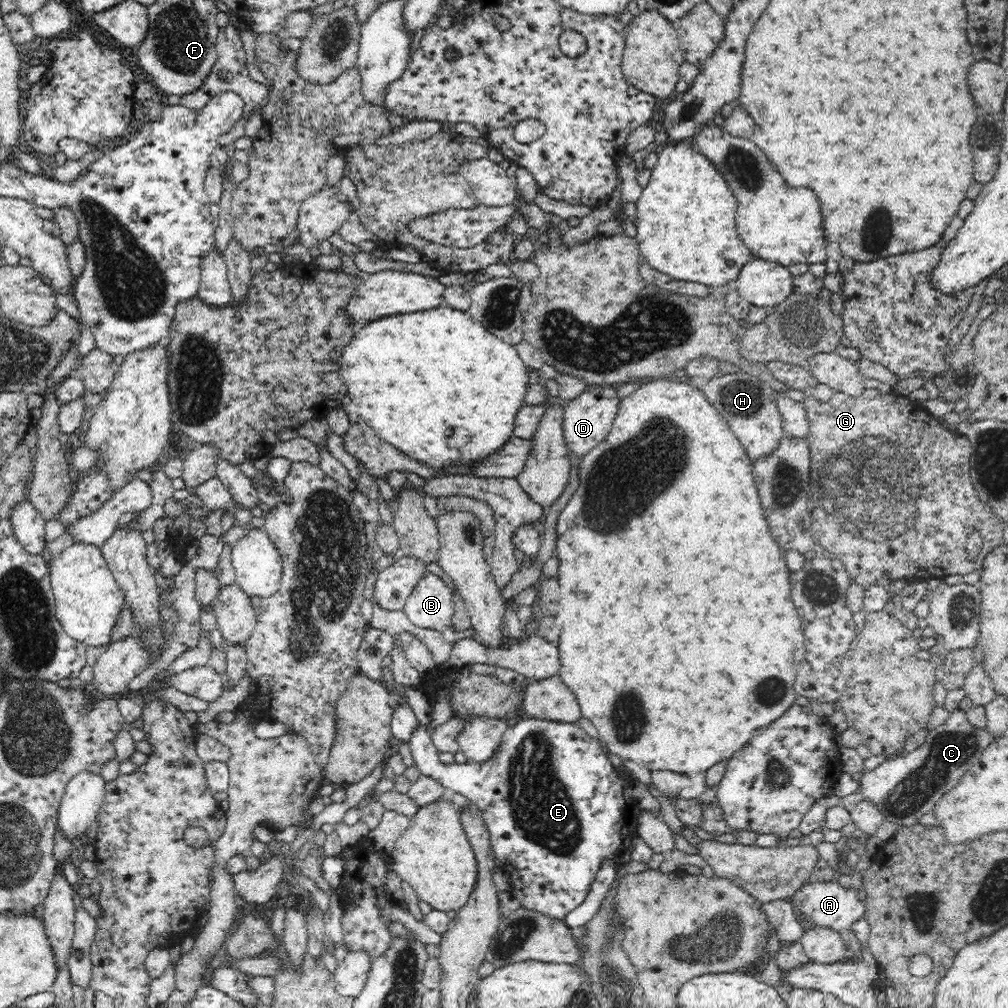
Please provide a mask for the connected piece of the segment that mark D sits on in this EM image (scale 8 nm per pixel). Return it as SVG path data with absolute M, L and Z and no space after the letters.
M613 385L589 387L586 392L567 402L561 426L569 454L576 456L576 458L582 458L606 438L612 428L613 420L616 418L619 400L616 395L616 386Z

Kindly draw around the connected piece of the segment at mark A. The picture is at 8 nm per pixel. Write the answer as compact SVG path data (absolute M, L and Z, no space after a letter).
M816 880L804 885L795 892L790 903L793 907L799 908L804 916L812 921L813 926L830 927L844 934L854 922L858 922L866 914L865 900L858 897L858 891L853 887L844 887L834 880Z

